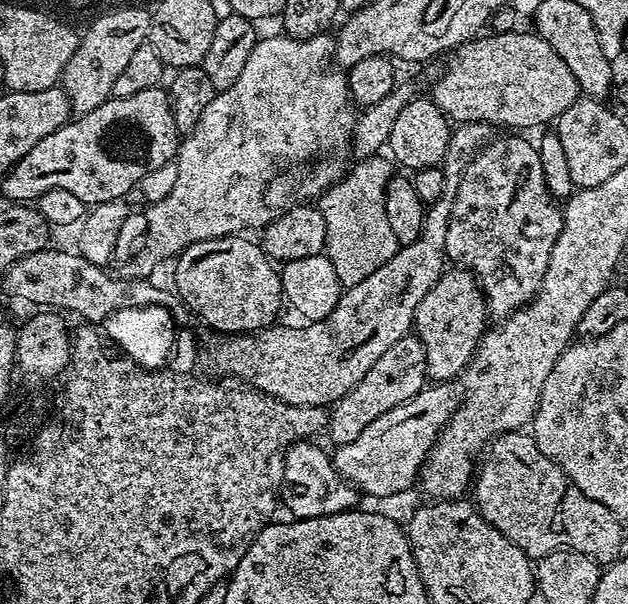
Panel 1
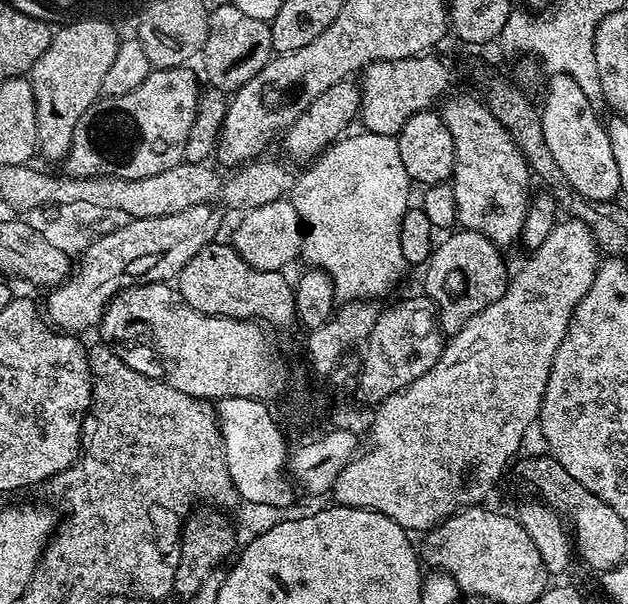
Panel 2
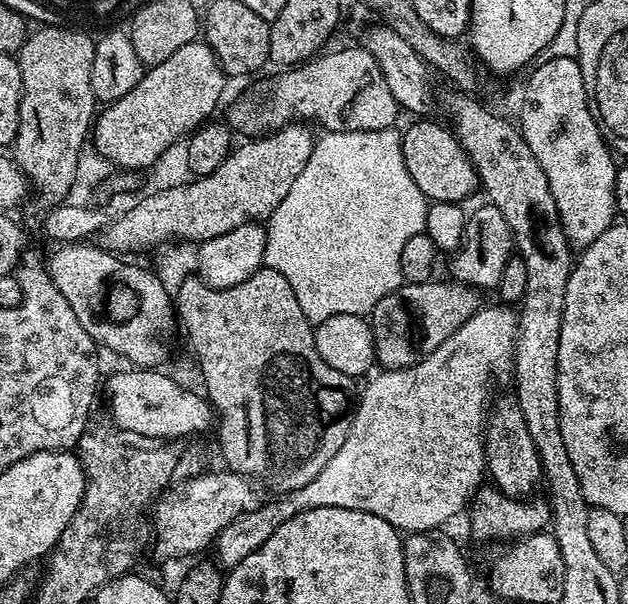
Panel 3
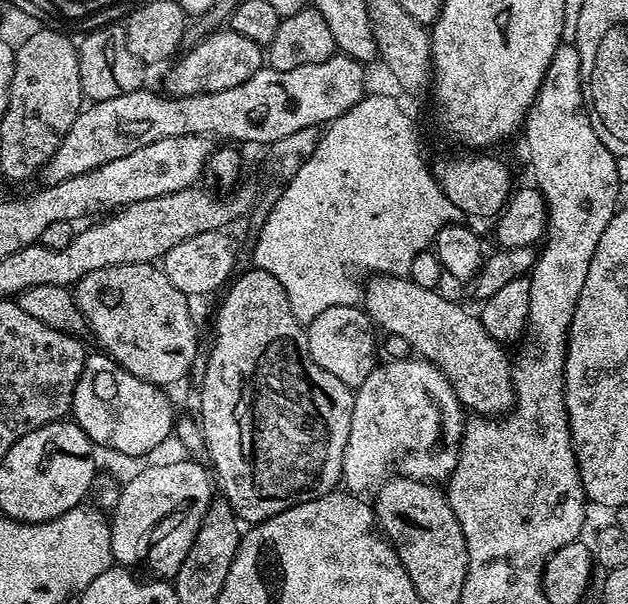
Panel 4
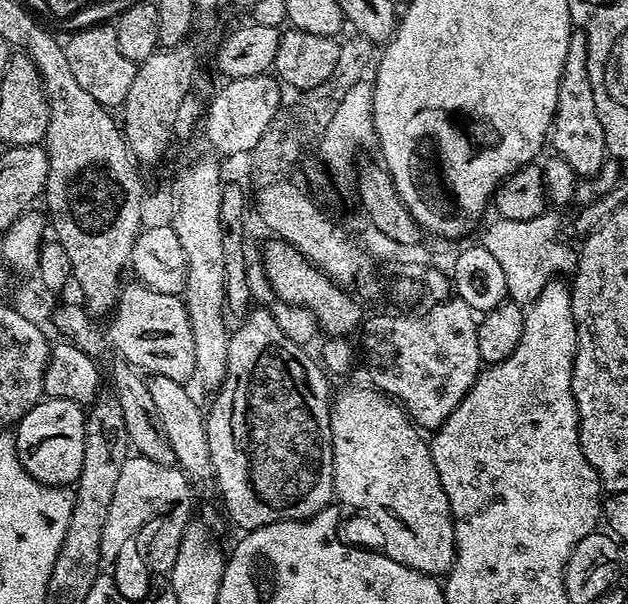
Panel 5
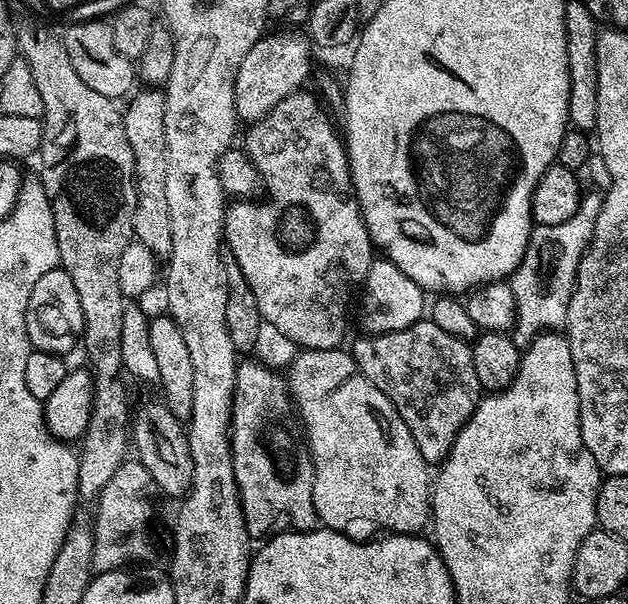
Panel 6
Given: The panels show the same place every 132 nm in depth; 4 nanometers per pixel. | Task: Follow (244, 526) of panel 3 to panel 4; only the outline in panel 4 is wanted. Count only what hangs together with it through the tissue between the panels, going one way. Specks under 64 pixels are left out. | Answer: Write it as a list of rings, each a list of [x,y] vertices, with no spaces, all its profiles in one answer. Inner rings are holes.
[[[392,358],[387,362],[389,364],[377,363],[369,377],[354,392],[350,438],[346,438],[340,475],[343,487],[353,494],[368,494],[364,492],[371,493],[379,489],[393,473],[408,476],[412,480],[444,482],[451,476],[458,462],[466,412],[461,408],[452,384],[440,368],[435,368],[423,358]]]

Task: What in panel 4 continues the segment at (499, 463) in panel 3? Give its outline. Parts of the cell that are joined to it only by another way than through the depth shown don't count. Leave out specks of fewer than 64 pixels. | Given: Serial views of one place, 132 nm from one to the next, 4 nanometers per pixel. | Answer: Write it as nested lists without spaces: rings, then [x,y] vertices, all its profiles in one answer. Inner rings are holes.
[[[376,276],[364,294],[364,308],[375,327],[380,327],[387,335],[402,337],[411,351],[420,358],[430,361],[435,368],[440,368],[444,377],[452,384],[454,394],[460,400],[461,408],[477,416],[500,418],[512,411],[516,403],[516,391],[512,385],[513,361],[508,360],[505,345],[499,344],[490,334],[486,334],[486,326],[482,326],[479,315],[467,312],[460,304],[447,300],[443,291],[426,286],[418,286],[408,277]]]

